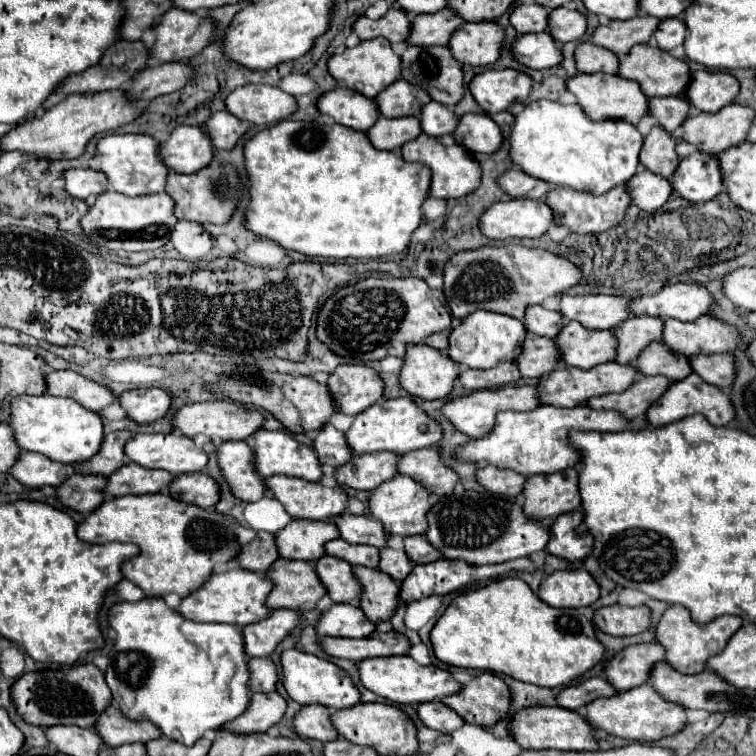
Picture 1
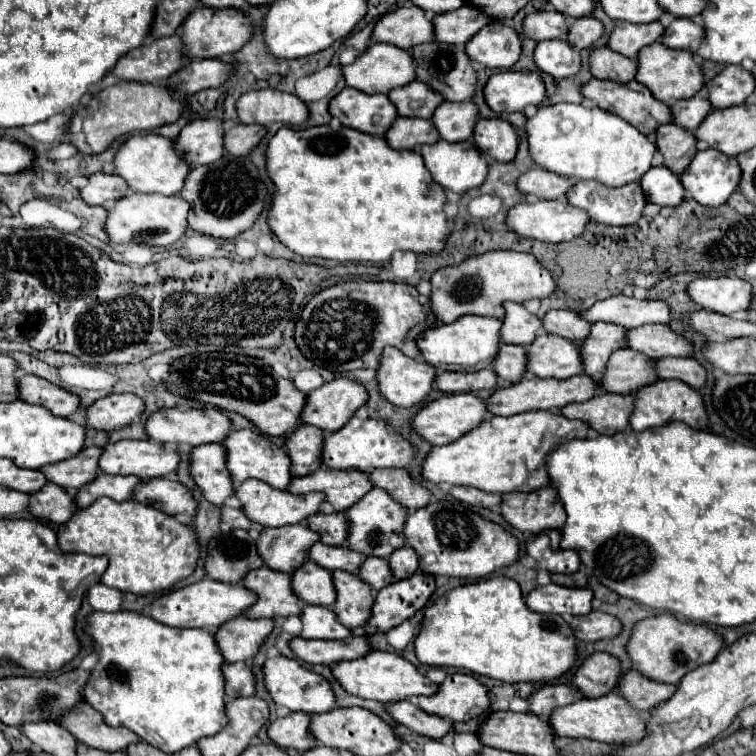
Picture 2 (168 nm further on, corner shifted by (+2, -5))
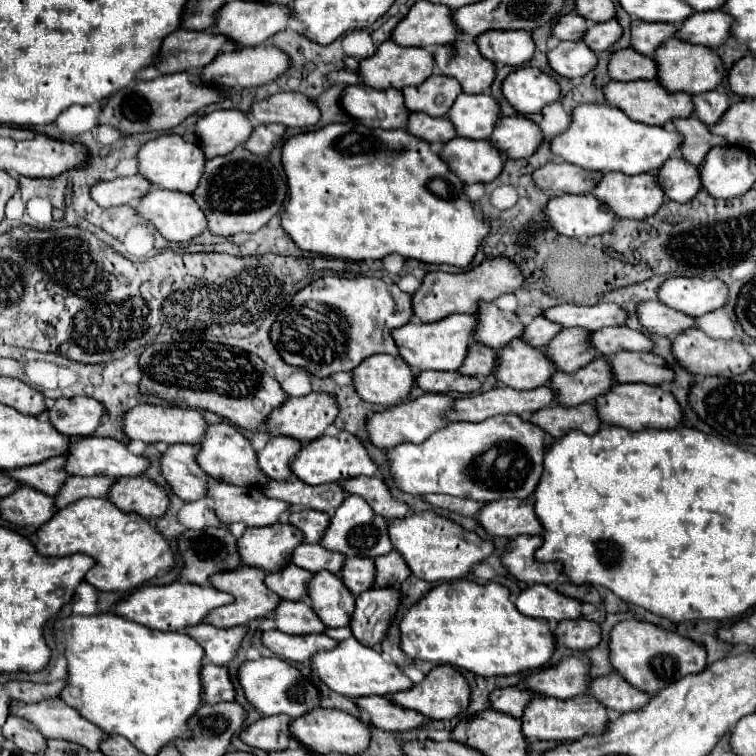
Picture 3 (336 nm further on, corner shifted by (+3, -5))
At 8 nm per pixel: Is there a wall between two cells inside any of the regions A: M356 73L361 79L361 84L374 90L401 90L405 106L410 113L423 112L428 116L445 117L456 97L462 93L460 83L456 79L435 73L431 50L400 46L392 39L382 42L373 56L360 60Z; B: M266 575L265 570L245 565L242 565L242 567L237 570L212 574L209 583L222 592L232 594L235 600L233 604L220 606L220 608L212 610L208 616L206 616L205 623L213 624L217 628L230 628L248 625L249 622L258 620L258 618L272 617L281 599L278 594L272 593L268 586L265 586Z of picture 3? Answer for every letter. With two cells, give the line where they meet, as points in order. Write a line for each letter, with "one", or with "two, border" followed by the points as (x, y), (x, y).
A: two, border (434, 73), (418, 84), (404, 86), (400, 89)
B: one

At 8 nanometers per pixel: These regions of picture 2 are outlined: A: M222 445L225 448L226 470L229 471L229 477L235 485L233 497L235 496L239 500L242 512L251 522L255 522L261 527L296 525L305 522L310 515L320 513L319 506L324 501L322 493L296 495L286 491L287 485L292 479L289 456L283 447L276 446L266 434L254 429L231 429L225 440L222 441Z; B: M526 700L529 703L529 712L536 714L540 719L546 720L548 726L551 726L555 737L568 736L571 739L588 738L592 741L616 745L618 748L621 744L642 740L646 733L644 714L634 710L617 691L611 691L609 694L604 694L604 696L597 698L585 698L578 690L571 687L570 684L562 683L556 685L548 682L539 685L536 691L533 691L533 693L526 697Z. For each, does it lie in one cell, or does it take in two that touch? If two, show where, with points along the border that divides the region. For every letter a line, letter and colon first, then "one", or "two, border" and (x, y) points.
A: two, border (235, 486), (245, 479), (253, 478), (263, 481), (276, 489), (285, 490)
B: two, border (583, 697), (566, 705), (555, 707), (546, 719)

